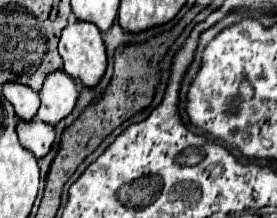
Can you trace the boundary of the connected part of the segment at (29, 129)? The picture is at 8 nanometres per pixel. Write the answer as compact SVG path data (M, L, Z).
M32 119L32 123L18 123L20 143L30 149L38 159L44 157L54 143L54 127L40 123L40 119Z

